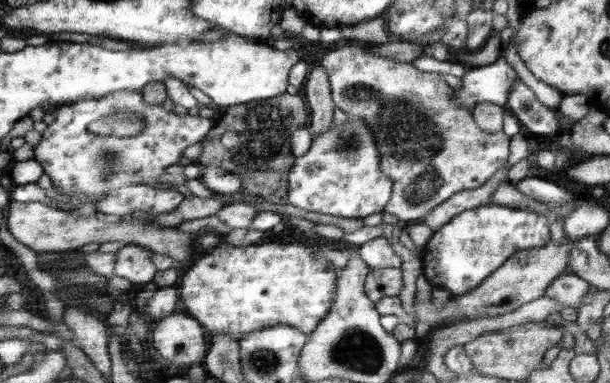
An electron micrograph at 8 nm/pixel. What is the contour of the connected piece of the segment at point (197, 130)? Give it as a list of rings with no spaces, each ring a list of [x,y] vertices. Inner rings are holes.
[[[120,90],[111,93],[101,99],[83,100],[79,104],[71,104],[60,107],[54,114],[55,120],[45,128],[41,135],[39,145],[34,148],[33,159],[41,163],[43,173],[52,180],[52,184],[60,190],[60,194],[73,193],[75,188],[81,191],[85,200],[97,202],[101,196],[109,190],[101,190],[101,186],[107,184],[107,180],[117,174],[127,174],[129,184],[142,184],[153,186],[159,181],[159,176],[163,176],[167,167],[177,165],[183,157],[183,150],[191,144],[201,142],[203,138],[215,127],[215,120],[201,118],[201,116],[177,116],[172,112],[167,112],[163,105],[149,105],[145,101],[145,96],[141,91]],[[113,113],[141,113],[145,119],[145,128],[130,138],[117,138],[117,136],[101,136],[93,134],[87,129],[88,125],[96,122],[100,118],[108,117]]]

